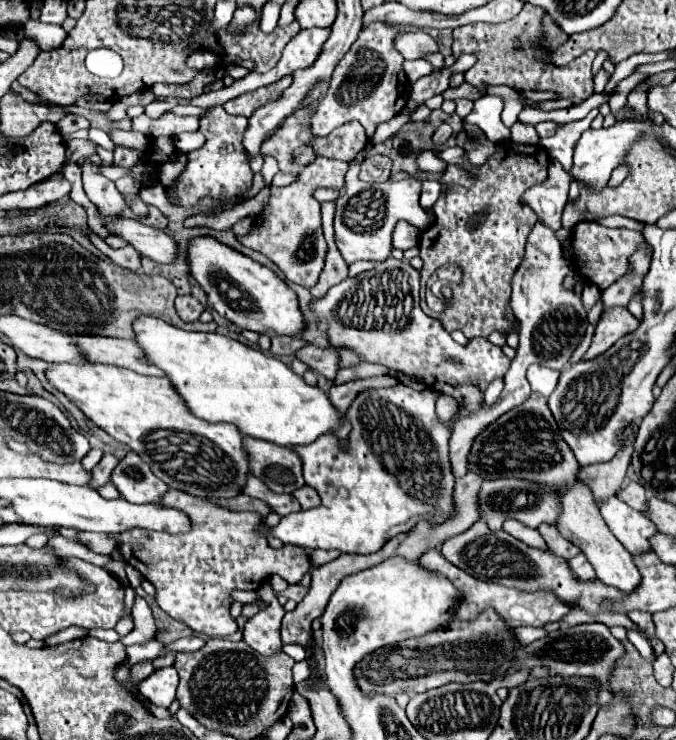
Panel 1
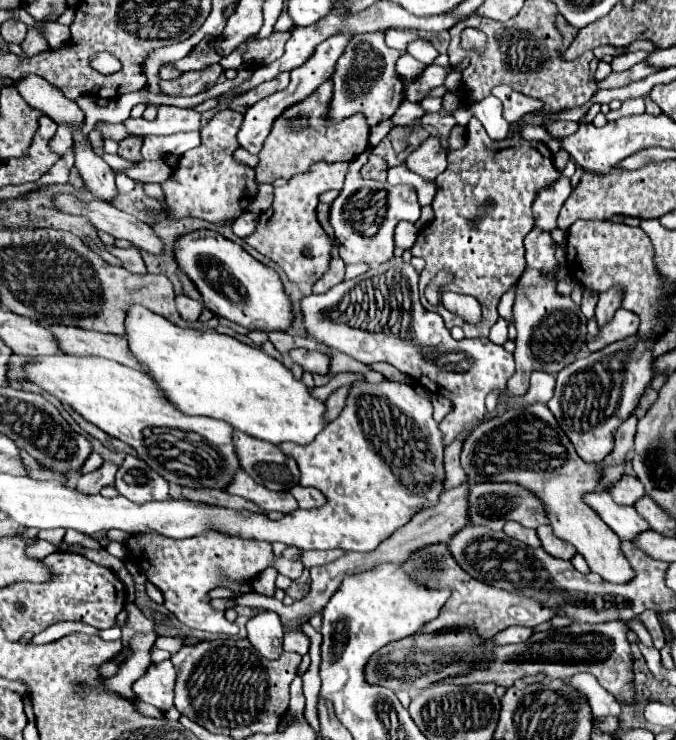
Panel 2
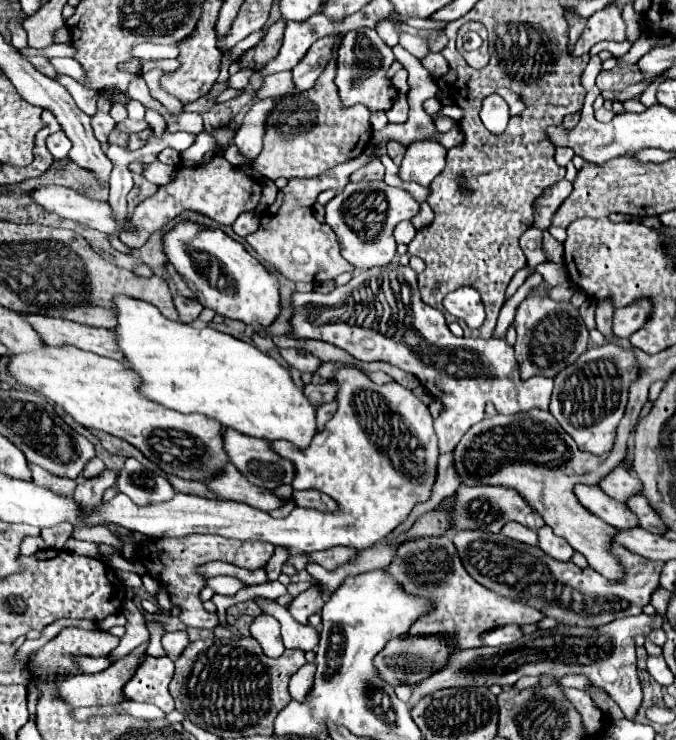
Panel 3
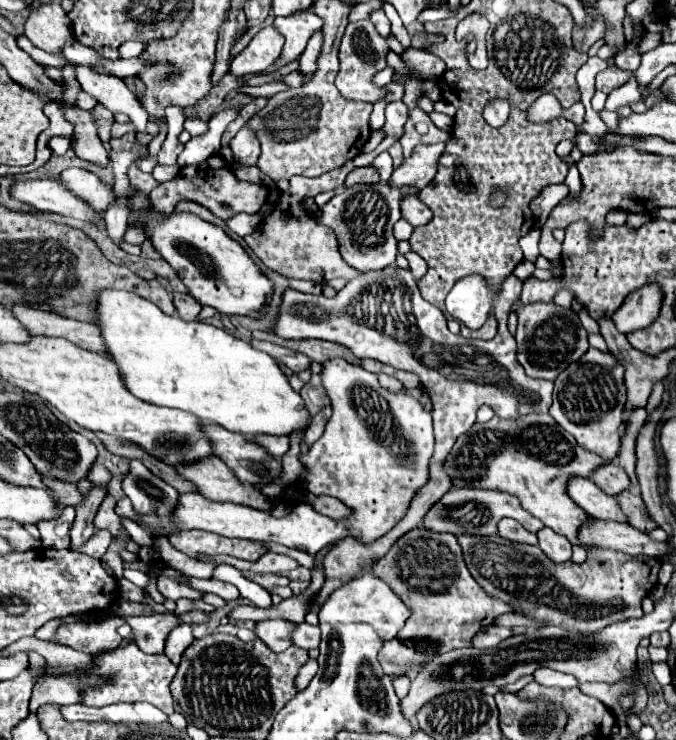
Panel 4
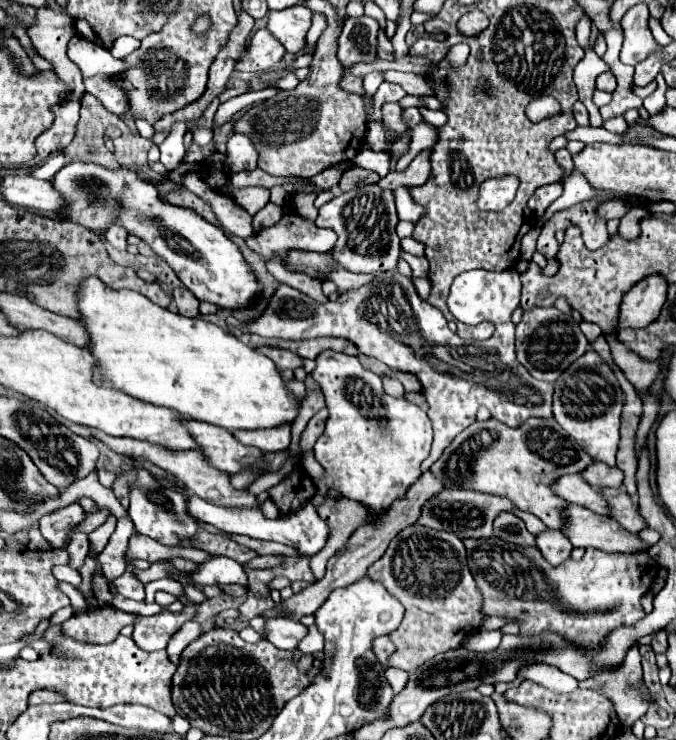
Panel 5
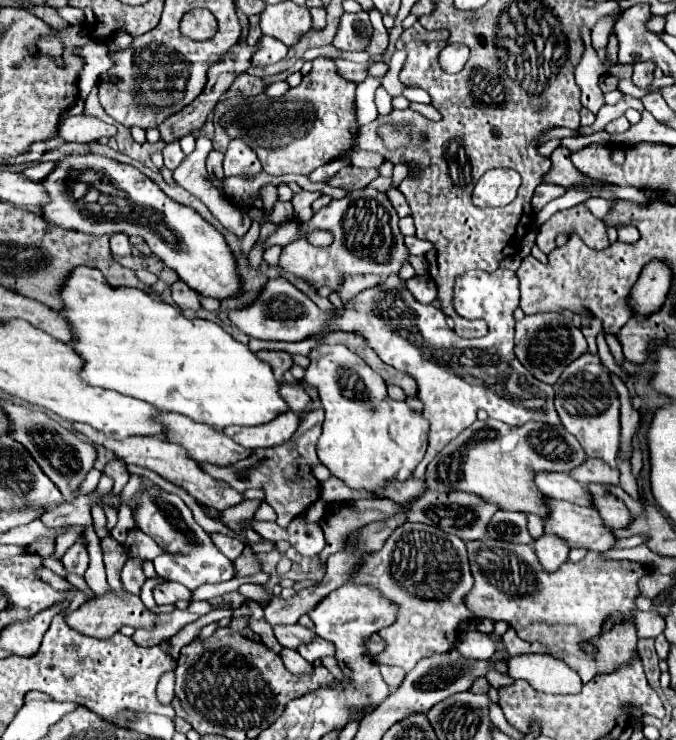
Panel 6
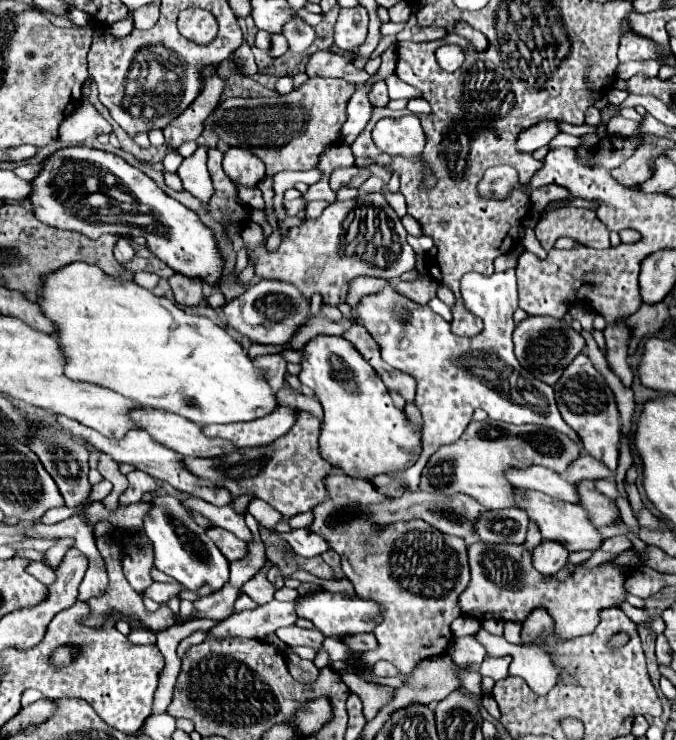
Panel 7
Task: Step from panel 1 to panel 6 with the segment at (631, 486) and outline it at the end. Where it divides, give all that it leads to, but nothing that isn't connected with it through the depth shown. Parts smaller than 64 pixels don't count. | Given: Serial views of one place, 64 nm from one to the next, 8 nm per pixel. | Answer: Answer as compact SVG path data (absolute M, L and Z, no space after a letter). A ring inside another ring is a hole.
M586 458L584 464L580 464L580 468L574 468L572 472L568 472L574 476L574 480L578 480L580 484L618 484L618 476L620 472L610 468L608 464L604 464L604 460L596 460L596 458Z

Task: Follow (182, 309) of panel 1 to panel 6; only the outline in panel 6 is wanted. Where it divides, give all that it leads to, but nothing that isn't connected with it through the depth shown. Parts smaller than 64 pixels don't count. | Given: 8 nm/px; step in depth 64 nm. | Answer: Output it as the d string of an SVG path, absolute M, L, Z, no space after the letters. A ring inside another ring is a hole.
M182 280L172 284L172 300L182 310L198 310L200 308L200 294L192 288L188 288Z

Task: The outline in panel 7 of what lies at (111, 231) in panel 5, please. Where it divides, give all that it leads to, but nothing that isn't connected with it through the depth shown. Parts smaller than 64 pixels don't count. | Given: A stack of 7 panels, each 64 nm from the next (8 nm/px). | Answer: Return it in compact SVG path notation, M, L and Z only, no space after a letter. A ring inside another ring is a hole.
M119 237L118 242L114 247L114 256L122 266L124 266L126 262L130 262L130 260L132 260L134 250L132 250L132 246L130 246L129 238Z

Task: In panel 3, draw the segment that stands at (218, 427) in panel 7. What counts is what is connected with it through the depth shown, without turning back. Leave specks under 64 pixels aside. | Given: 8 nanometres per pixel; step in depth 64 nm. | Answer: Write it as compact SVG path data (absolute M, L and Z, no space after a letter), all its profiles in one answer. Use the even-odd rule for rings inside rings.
M338 368L330 382L338 388L338 410L314 442L306 450L298 450L288 440L274 440L270 446L276 454L296 464L298 476L292 482L293 489L316 489L330 498L338 498L338 502L344 502L344 510L338 514L322 514L318 510L296 506L286 518L276 520L248 504L210 500L192 494L176 494L170 502L148 506L136 506L128 496L118 494L110 502L100 502L88 518L88 524L114 522L126 530L136 530L152 538L200 532L236 540L262 540L306 554L338 544L356 550L370 548L402 524L414 504L424 502L430 496L438 460L432 416L428 406L408 388L396 382L378 386L358 368Z

